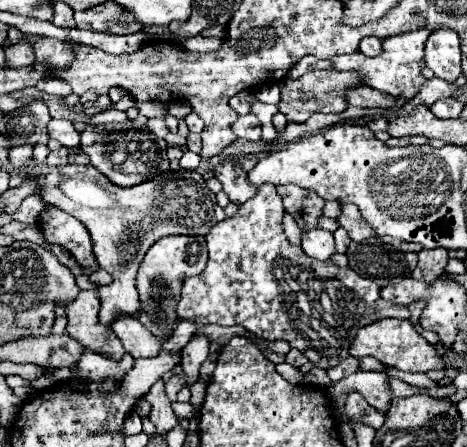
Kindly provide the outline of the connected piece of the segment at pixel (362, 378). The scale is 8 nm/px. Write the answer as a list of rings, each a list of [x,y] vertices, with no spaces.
[[[358,370],[340,382],[332,382],[327,391],[332,399],[336,399],[336,396],[340,396],[342,392],[346,392],[346,394],[360,392],[368,400],[368,404],[374,406],[382,414],[388,412],[390,402],[392,402],[388,376],[384,372],[362,372],[362,370]]]

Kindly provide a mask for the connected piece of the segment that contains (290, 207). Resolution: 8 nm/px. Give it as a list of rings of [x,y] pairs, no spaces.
[[[286,184],[286,186],[278,186],[278,194],[284,202],[284,212],[294,216],[300,230],[306,232],[318,226],[318,218],[322,216],[324,200],[316,192],[294,186],[294,184]]]

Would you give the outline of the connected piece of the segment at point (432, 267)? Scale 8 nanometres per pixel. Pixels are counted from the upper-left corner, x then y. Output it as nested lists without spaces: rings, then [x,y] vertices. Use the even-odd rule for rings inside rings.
[[[442,248],[436,250],[422,250],[418,254],[418,266],[412,272],[412,278],[420,278],[424,282],[434,282],[436,276],[440,276],[444,272],[444,266],[448,262],[448,252]]]

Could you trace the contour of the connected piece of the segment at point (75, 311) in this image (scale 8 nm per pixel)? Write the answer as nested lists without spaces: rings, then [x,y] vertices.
[[[96,290],[80,292],[78,298],[66,306],[66,334],[96,354],[106,354],[112,360],[120,360],[124,356],[124,348],[116,334],[108,326],[100,324],[98,310],[100,300]]]

